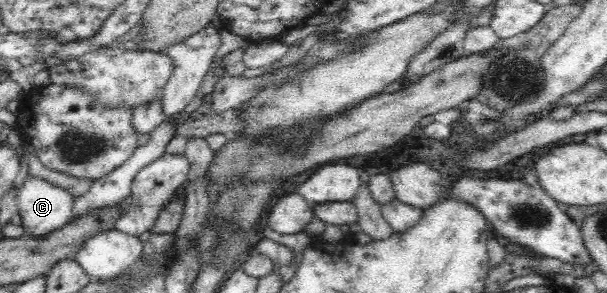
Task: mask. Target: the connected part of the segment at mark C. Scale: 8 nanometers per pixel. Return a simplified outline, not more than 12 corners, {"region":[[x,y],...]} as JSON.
{"region":[[29,174],[18,188],[21,225],[44,236],[73,218],[74,194]]}

